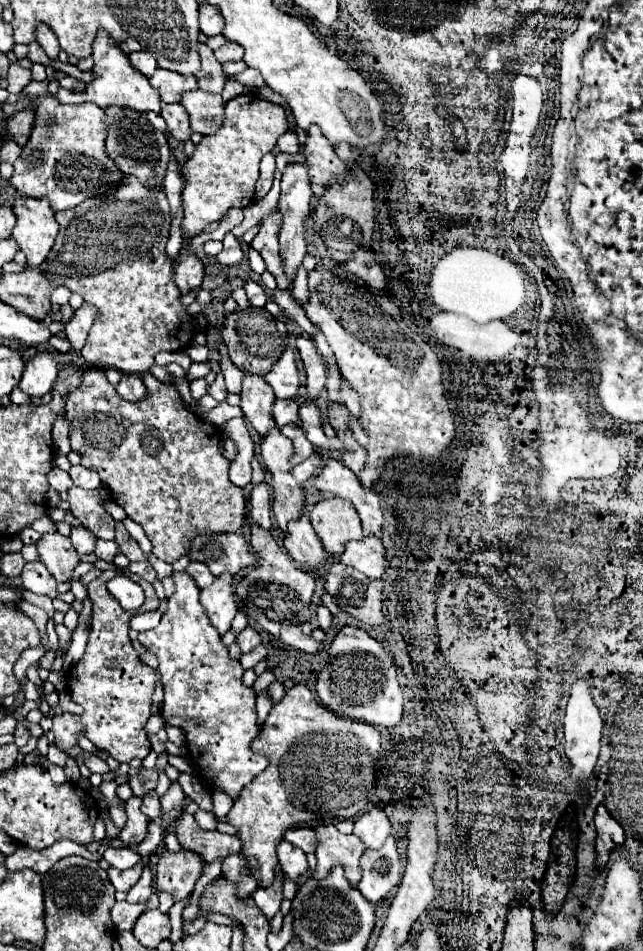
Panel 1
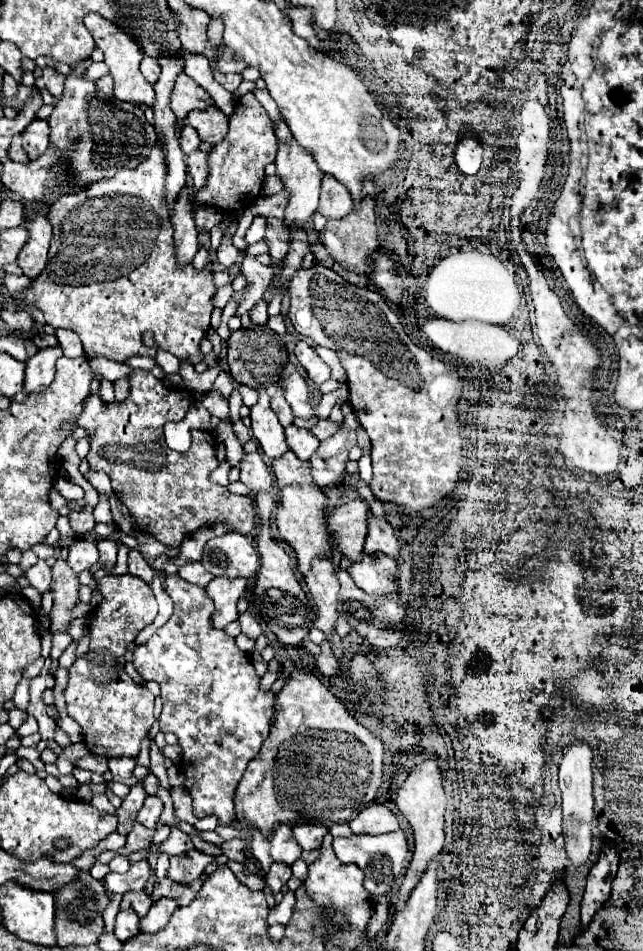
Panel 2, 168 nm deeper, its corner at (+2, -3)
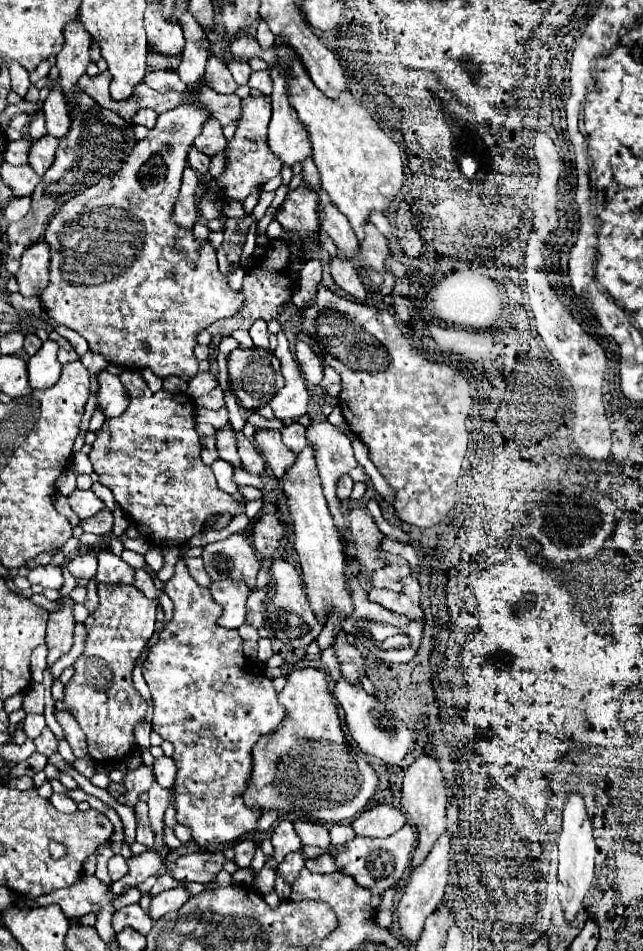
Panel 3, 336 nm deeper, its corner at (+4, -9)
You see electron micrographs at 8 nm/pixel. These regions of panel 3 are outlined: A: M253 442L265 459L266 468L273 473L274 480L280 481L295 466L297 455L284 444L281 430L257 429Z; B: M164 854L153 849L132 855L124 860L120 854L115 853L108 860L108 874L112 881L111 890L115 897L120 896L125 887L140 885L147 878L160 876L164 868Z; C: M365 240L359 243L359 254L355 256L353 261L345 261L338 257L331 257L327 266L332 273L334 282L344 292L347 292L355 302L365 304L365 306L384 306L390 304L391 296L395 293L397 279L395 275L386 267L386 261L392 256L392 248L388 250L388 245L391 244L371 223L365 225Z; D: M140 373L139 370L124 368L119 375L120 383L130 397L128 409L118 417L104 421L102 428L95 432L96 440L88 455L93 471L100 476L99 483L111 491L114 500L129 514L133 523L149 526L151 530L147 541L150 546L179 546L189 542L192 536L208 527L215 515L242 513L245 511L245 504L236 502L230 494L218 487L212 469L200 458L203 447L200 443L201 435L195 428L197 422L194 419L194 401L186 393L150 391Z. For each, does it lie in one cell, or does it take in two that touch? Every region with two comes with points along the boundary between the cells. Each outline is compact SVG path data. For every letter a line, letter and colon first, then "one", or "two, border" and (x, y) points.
A: one
B: two, border (126, 860), (126, 873), (112, 883)
C: one
D: one

